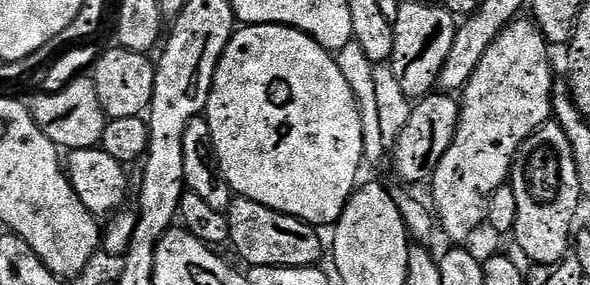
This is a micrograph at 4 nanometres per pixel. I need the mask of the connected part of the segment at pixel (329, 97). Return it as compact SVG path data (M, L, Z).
M243 25L235 29L216 68L216 76L212 84L212 92L208 96L204 117L208 128L212 128L214 156L221 181L225 182L237 197L247 198L256 204L264 204L264 208L272 208L281 214L298 218L315 228L323 228L322 226L330 228L338 223L351 194L360 182L358 169L364 166L364 132L362 131L362 112L358 109L358 98L352 92L348 80L344 80L344 72L340 72L335 55L331 51L325 50L320 43L309 38L307 34L292 29L291 26Z

